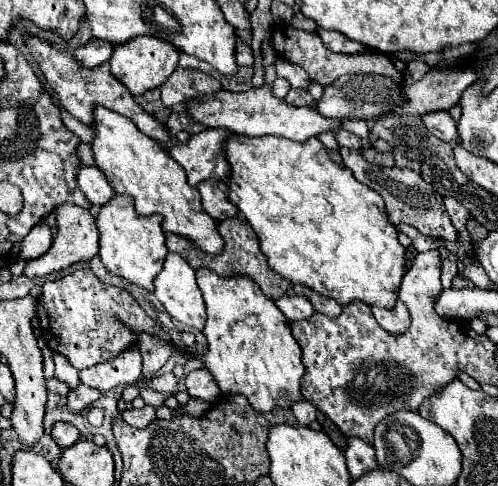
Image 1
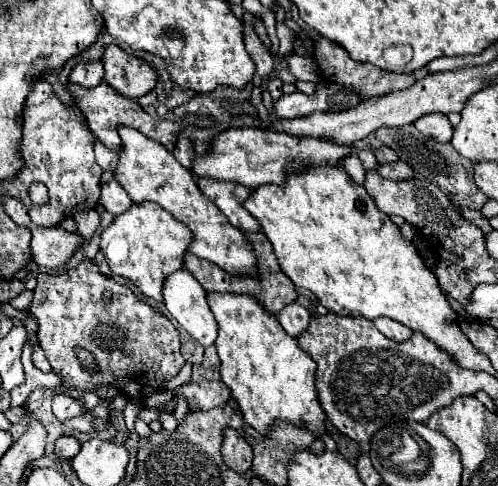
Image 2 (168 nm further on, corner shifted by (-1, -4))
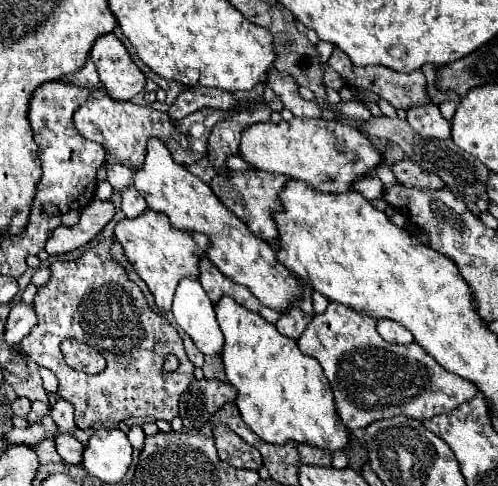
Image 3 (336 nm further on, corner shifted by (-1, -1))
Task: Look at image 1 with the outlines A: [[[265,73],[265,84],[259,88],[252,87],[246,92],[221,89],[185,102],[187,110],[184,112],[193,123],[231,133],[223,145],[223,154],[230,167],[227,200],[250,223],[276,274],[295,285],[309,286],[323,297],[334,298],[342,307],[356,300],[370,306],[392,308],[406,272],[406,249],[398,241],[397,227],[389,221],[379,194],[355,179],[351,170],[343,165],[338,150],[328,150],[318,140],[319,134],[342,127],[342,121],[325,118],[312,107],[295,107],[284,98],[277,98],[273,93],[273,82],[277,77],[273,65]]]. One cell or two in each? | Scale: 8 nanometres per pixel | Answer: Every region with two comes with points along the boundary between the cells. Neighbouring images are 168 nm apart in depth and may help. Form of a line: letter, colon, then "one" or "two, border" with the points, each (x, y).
A: two, border (231, 133), (245, 136), (271, 134), (296, 141), (317, 137)

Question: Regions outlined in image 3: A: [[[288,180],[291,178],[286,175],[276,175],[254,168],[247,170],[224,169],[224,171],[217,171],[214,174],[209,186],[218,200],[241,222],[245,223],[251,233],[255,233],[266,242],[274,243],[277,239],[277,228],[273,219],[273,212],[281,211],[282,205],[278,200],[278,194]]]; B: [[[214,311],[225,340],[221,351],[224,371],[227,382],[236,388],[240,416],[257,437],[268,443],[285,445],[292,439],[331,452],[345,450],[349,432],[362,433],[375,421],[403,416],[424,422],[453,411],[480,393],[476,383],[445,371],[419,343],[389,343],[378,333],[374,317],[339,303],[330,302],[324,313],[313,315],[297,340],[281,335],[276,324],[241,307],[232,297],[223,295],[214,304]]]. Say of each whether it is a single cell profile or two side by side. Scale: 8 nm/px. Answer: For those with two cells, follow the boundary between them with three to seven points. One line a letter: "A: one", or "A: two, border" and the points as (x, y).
A: one
B: two, border (297, 340), (297, 346), (320, 365), (332, 393), (337, 417), (349, 431)

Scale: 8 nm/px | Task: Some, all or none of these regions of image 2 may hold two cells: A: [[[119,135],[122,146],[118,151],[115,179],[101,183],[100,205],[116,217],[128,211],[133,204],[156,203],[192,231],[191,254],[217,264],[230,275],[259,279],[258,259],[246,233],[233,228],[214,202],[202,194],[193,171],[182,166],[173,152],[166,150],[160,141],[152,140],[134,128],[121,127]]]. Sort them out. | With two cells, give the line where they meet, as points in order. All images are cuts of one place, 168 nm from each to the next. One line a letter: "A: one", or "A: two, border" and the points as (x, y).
A: two, border (115, 178), (125, 191), (133, 203)

